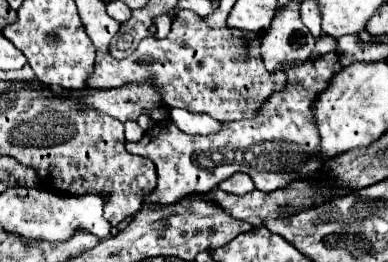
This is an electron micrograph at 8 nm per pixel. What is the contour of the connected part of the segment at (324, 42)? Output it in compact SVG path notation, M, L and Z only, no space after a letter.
M322 36L316 40L316 50L310 54L310 56L316 56L316 54L326 54L326 52L332 52L336 50L336 40L330 38L330 36Z

